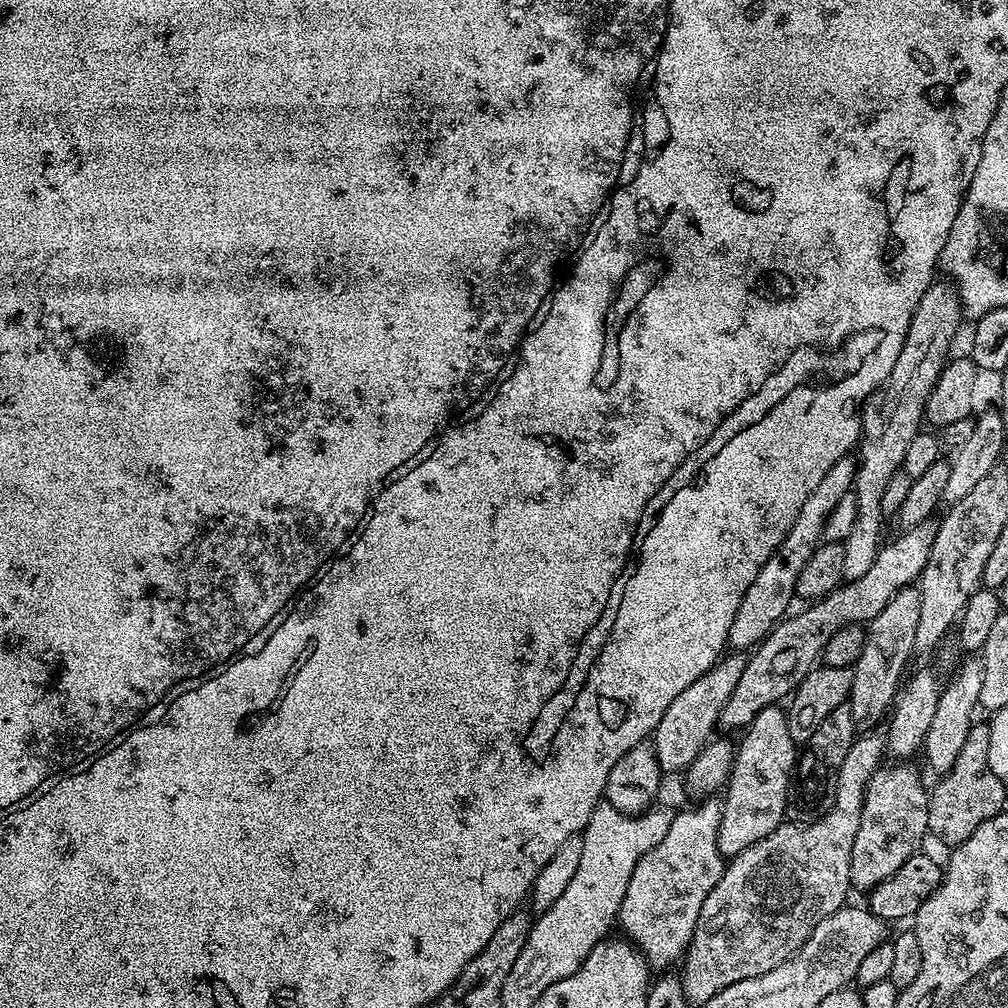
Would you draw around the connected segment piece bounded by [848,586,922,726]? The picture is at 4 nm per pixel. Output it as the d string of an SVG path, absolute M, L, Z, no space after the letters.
M909 586L898 590L898 594L894 594L894 598L886 602L886 606L882 606L878 618L868 621L862 654L858 662L851 667L852 689L848 695L848 703L852 705L857 725L876 726L880 719L880 723L885 719L886 713L895 704L902 681L909 671L908 663L916 652L914 638L918 635L920 611L922 611L920 589Z

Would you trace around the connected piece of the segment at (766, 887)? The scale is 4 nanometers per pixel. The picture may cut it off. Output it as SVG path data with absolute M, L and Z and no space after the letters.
M868 730L857 735L850 746L850 754L846 754L842 766L834 777L836 797L834 806L820 820L813 824L795 825L791 822L781 824L774 834L762 838L762 842L754 842L746 850L727 861L722 878L718 878L718 886L706 894L706 902L702 902L702 910L698 914L698 926L694 926L692 941L682 957L684 972L679 973L684 987L684 997L689 1005L703 1006L714 998L714 994L722 994L726 986L734 986L734 982L742 982L746 978L758 978L758 974L766 974L766 970L774 970L782 962L786 962L799 948L806 938L822 922L822 918L830 918L830 914L845 907L844 900L850 893L850 854L854 850L854 838L858 835L858 826L862 819L862 802L864 791L870 778L882 767L883 756L886 756L886 740L876 730Z

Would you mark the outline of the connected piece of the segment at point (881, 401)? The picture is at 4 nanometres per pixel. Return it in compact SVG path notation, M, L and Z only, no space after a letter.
M933 282L926 294L922 294L914 310L914 318L898 354L898 362L894 362L894 370L890 370L885 380L863 401L860 414L862 435L858 441L860 456L858 455L854 481L856 513L854 526L850 526L850 534L842 541L845 581L862 578L862 574L866 574L870 566L874 566L874 558L882 547L880 531L886 523L882 510L882 494L886 491L890 478L894 478L894 474L903 469L906 449L922 430L924 403L950 359L948 351L952 348L952 339L956 336L956 327L960 320L962 321L960 295L956 293L955 287L948 282Z

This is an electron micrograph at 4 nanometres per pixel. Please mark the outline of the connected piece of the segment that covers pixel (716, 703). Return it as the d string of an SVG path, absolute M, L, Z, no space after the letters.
M740 650L725 655L717 660L709 672L702 674L698 682L690 682L690 686L686 686L686 690L682 690L682 694L678 694L678 698L670 702L666 714L662 714L662 722L658 722L650 740L656 752L661 773L683 773L692 765L694 758L702 751L704 745L709 743L713 735L711 732L717 731L722 706L730 702L730 694L734 694L734 686L738 686L738 678L742 678L745 659L745 653Z

